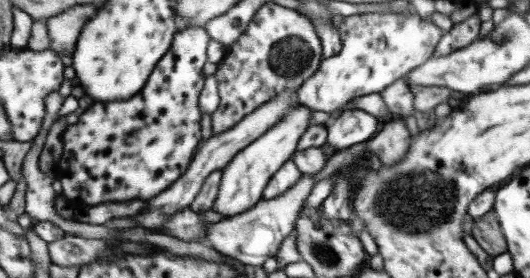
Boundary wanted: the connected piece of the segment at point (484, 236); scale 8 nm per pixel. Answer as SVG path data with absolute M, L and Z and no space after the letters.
M492 210L473 221L470 235L492 259L495 255L506 252L506 242Z

